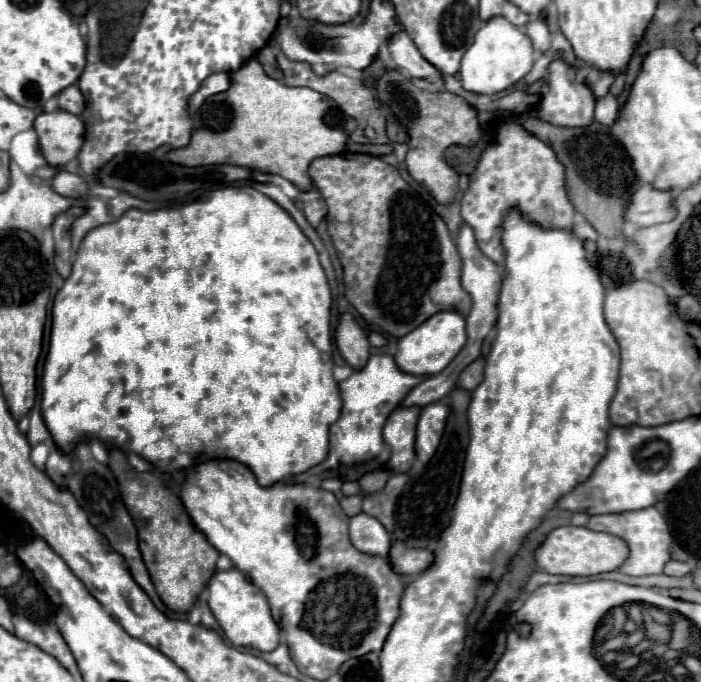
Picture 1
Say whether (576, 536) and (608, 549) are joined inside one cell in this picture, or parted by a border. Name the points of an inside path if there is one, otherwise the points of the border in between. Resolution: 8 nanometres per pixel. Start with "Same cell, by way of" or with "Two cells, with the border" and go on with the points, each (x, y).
Same cell, by way of (593, 536)

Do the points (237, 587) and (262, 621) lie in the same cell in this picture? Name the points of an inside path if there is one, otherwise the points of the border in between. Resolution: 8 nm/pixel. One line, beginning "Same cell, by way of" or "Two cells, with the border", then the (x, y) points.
Same cell, by way of (244, 588), (263, 613)

